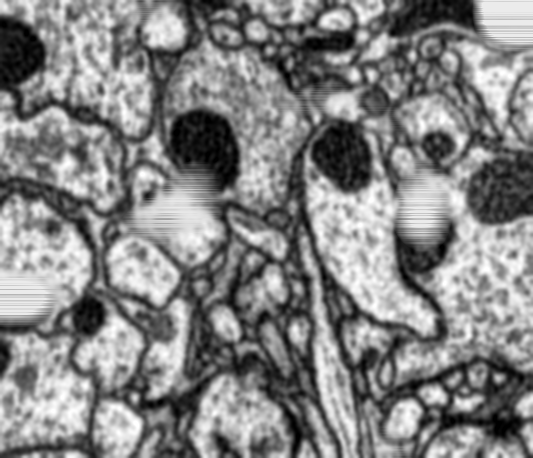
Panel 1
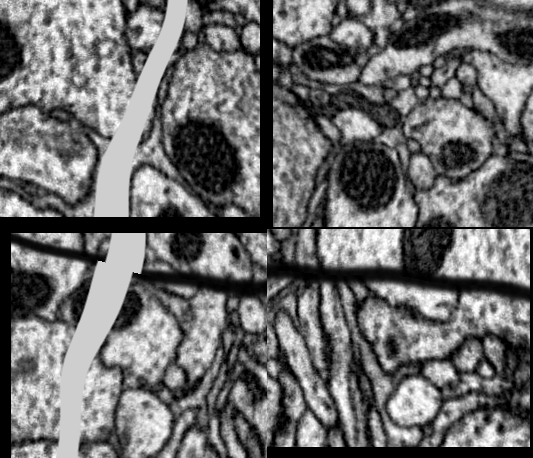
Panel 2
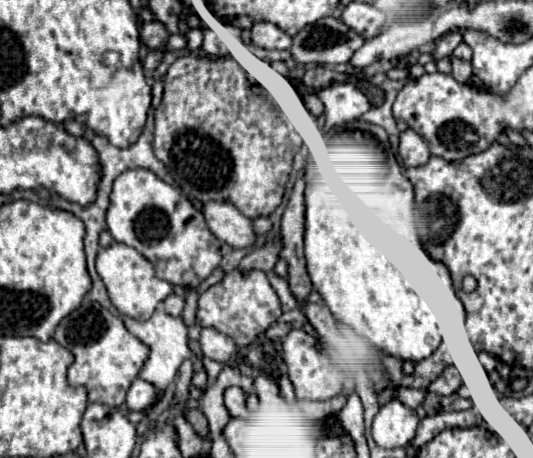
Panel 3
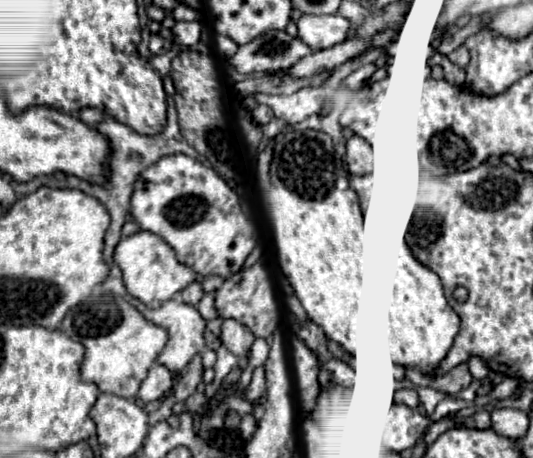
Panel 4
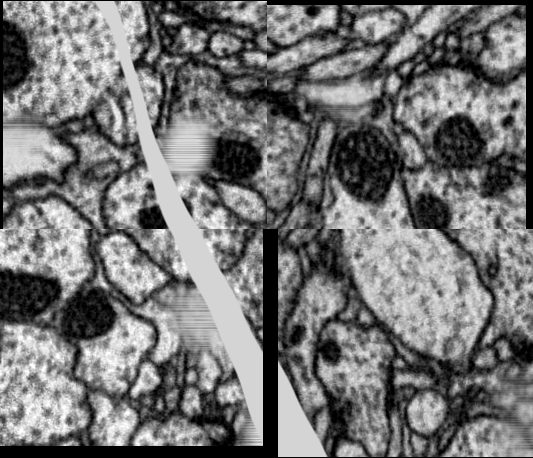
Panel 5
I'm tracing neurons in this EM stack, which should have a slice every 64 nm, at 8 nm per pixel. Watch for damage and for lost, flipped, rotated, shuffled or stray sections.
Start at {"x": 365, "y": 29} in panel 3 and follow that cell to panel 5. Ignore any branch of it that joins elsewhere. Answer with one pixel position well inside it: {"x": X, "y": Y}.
{"x": 379, "y": 26}

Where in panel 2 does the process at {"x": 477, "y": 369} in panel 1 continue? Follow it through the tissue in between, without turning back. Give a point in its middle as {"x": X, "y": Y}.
{"x": 494, "y": 351}

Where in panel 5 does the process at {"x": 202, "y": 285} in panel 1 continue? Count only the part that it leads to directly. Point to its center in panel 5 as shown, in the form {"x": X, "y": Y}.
{"x": 168, "y": 296}

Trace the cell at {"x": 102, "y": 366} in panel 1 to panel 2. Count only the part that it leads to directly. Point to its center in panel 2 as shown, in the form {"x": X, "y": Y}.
{"x": 143, "y": 339}

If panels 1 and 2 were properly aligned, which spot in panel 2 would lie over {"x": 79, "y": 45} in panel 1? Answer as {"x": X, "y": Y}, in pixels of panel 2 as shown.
{"x": 59, "y": 45}

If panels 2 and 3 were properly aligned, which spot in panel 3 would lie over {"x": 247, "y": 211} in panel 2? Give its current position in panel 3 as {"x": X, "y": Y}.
{"x": 235, "y": 210}

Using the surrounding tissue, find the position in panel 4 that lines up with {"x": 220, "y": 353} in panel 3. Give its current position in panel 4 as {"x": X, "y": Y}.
{"x": 237, "y": 340}

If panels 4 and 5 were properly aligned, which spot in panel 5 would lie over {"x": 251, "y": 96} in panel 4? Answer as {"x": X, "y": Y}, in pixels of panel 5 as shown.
{"x": 302, "y": 91}

